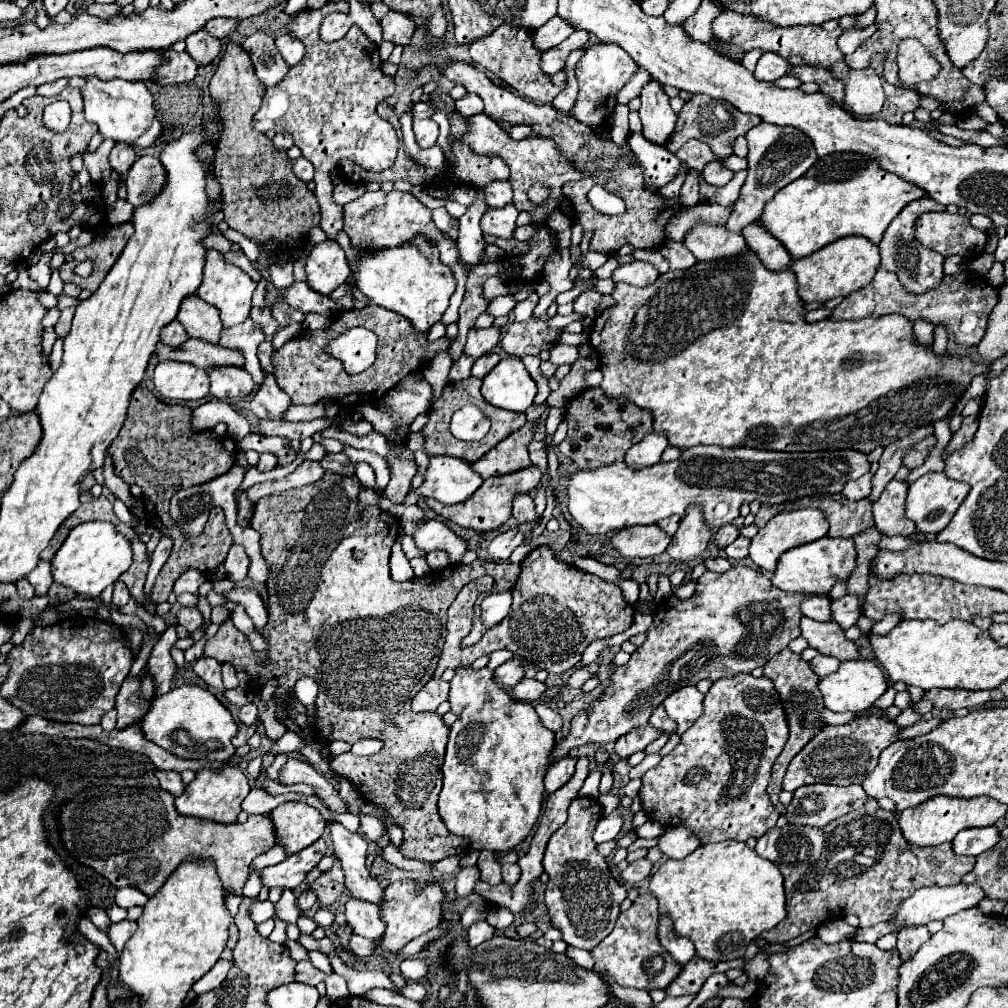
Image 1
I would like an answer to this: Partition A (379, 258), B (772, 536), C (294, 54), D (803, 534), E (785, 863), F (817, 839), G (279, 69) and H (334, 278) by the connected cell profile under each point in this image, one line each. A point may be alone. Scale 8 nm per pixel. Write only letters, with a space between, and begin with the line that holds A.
A
B D
C
E F
G
H

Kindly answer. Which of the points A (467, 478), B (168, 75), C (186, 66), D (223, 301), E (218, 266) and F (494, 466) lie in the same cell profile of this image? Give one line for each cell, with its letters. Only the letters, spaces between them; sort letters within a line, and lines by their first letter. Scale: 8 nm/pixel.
A
B C
D E
F

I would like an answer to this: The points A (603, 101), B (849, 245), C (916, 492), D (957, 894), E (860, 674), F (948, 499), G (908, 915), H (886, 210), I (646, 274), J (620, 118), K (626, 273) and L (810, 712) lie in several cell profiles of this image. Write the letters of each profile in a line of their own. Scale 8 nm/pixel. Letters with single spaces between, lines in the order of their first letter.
A
B
C F
D G
E
H
I K
J
L

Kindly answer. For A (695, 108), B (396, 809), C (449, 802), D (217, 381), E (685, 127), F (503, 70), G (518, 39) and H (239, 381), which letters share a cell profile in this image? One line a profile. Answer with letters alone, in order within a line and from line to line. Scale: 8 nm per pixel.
A E
B
C
D H
F G

